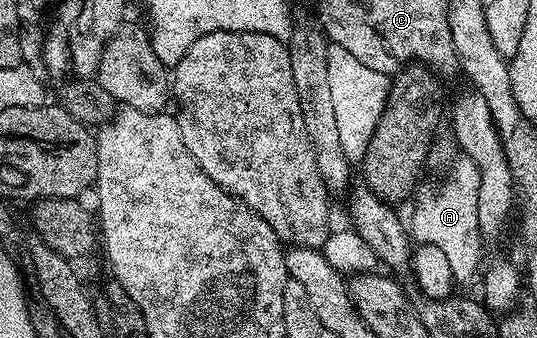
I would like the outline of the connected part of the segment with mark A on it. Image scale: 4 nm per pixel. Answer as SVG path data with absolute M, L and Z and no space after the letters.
M458 157L458 160L451 165L450 172L447 173L446 180L442 183L442 188L440 188L435 195L430 195L427 199L420 200L418 208L414 211L414 227L412 223L413 238L417 240L418 243L436 245L436 249L443 251L449 267L452 268L454 282L458 285L470 283L473 279L475 282L476 276L479 274L480 268L484 263L484 258L482 259L484 244L482 242L478 218L476 217L476 196L479 194L480 169L476 169L476 165L471 159Z

